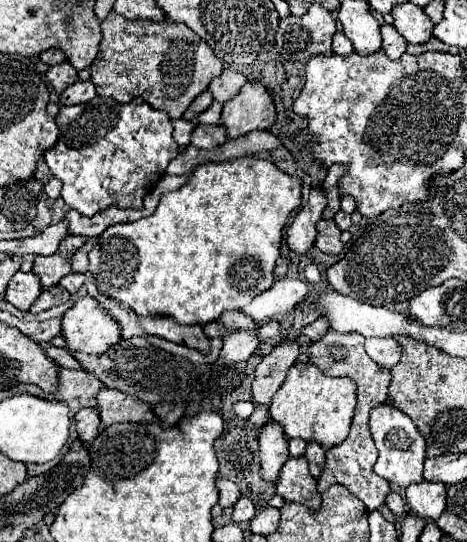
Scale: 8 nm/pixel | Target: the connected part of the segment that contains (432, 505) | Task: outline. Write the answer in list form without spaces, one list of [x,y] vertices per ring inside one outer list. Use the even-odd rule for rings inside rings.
[[[426,480],[410,484],[406,488],[406,502],[416,516],[424,520],[438,520],[446,508],[446,486]]]

